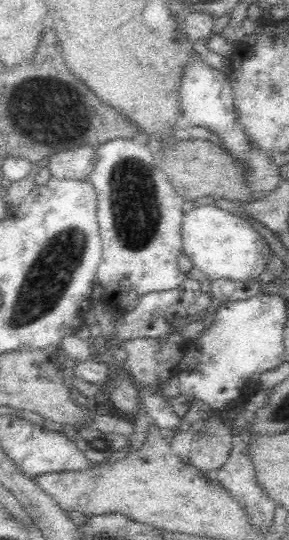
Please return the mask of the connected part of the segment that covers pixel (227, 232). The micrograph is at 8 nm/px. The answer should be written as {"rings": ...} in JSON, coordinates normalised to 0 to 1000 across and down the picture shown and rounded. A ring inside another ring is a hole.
{"rings":[[[740,380],[671,381],[623,409],[623,461],[720,515],[862,517],[900,511],[927,487],[927,448],[820,394]]]}

